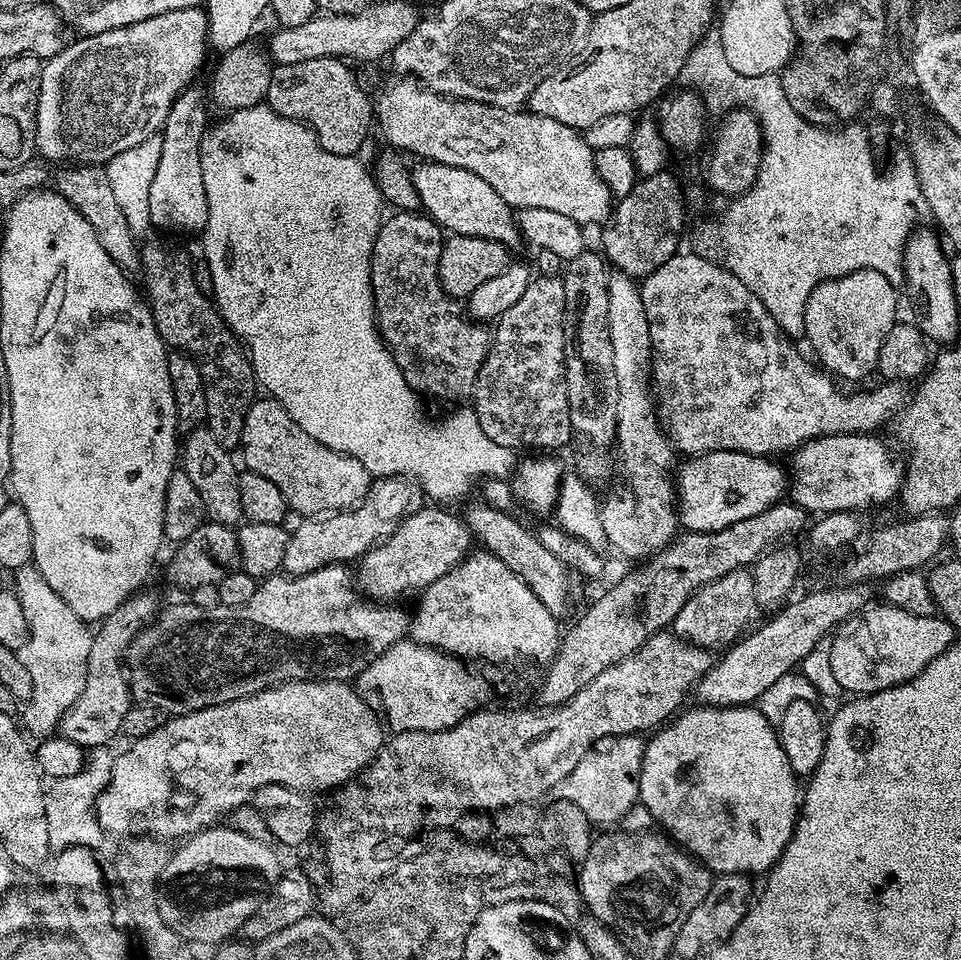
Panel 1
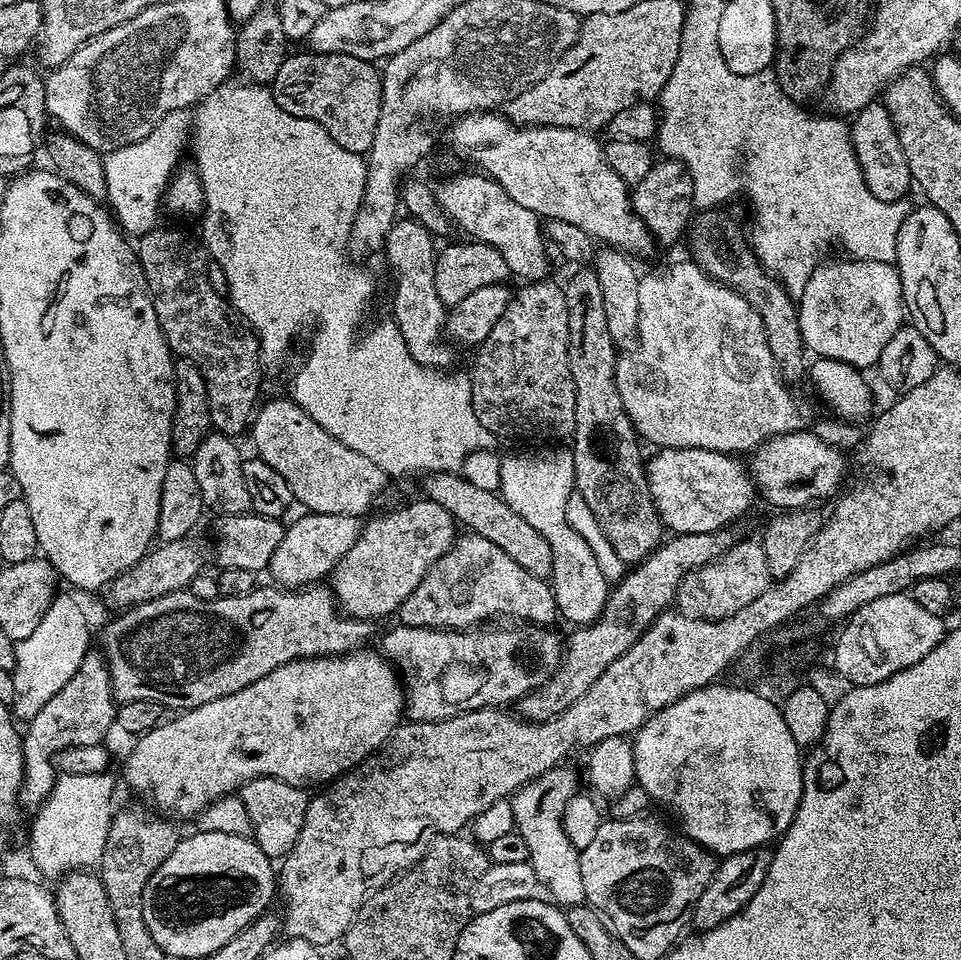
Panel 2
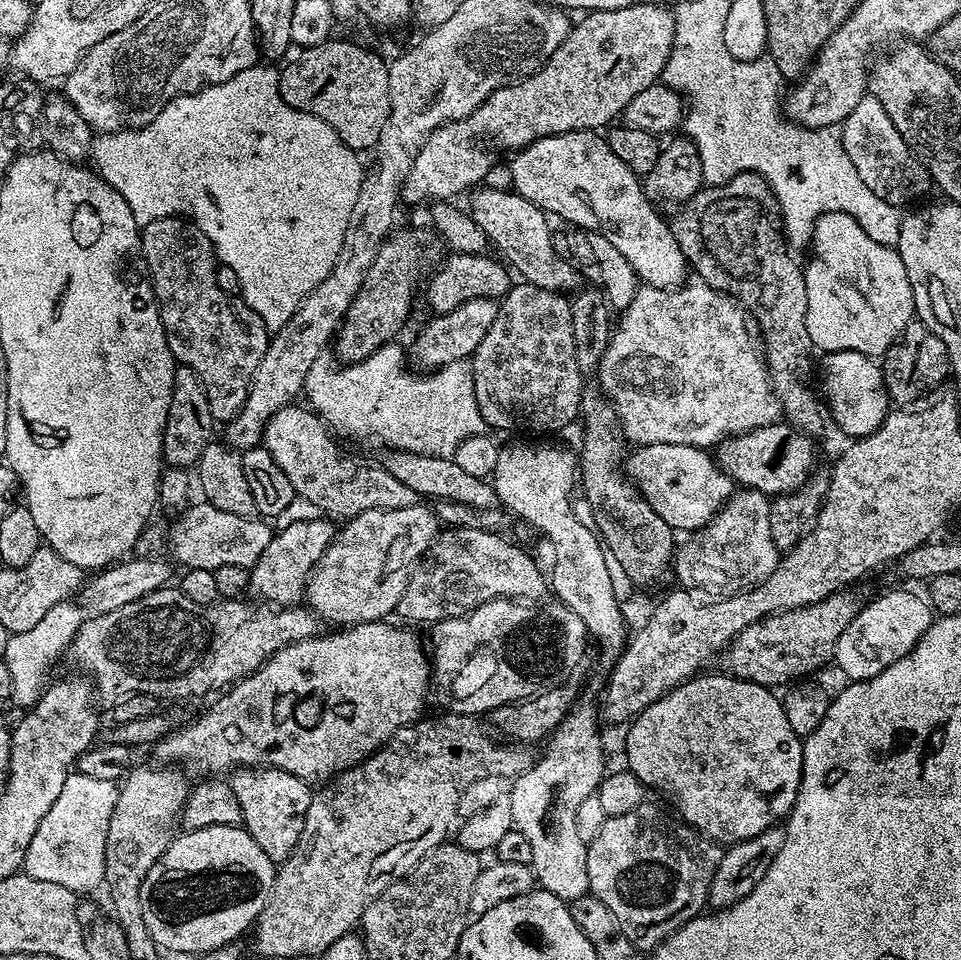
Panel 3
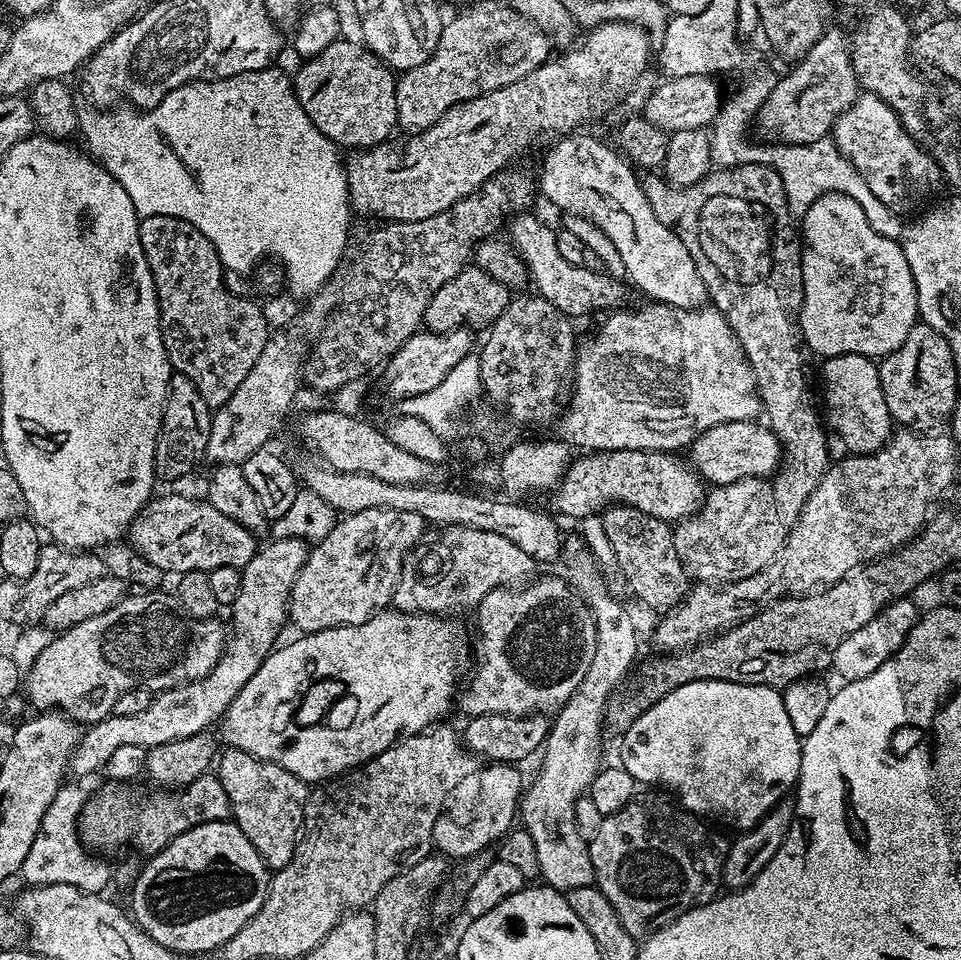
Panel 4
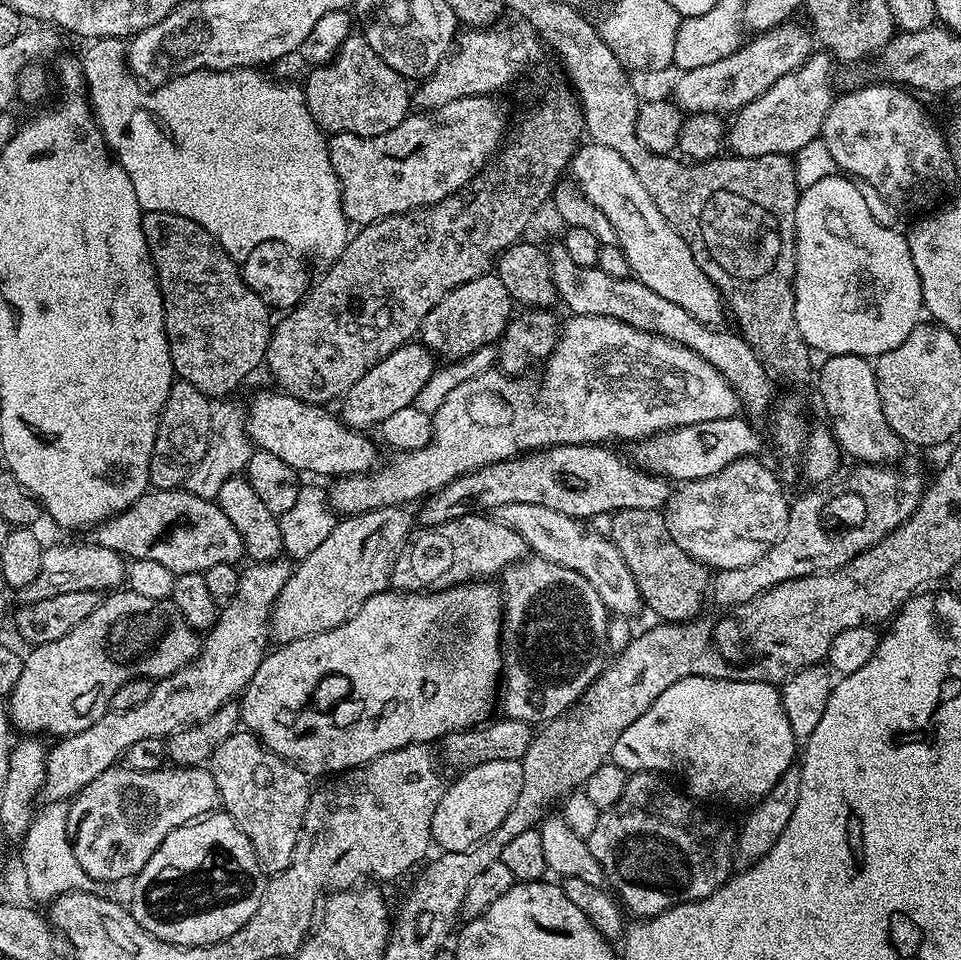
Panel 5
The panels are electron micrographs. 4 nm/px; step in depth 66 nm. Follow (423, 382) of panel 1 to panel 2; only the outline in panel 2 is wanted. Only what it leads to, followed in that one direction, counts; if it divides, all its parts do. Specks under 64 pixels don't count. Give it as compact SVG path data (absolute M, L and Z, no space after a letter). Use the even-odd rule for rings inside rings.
M400 218L392 225L390 234L384 243L382 256L383 259L388 259L388 264L392 267L392 280L396 283L392 288L392 316L396 319L393 320L394 326L400 331L406 342L406 350L410 352L414 362L423 364L426 368L448 370L453 367L453 365L451 366L452 352L448 349L450 347L449 341L442 338L446 332L446 305L438 298L438 290L434 290L434 278L432 277L434 248L432 252L432 241L434 241L433 234L423 225L411 218Z

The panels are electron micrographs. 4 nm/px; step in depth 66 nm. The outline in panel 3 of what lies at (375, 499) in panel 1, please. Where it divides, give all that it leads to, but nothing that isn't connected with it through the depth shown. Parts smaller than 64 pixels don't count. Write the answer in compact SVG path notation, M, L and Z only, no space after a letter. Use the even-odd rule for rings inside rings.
M321 518L314 521L294 522L286 529L273 535L270 546L262 550L262 558L250 569L250 588L260 595L261 601L272 606L296 606L304 596L304 585L322 554L336 537L337 525L331 519Z

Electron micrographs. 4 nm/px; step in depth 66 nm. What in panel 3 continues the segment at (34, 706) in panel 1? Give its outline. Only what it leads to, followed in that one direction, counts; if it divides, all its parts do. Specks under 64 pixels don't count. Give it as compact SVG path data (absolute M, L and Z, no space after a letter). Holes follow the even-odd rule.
M65 602L51 608L43 616L42 622L38 622L38 626L34 626L34 630L13 632L9 635L8 648L2 658L14 681L11 698L13 705L17 704L20 710L27 710L39 702L41 694L50 683L48 675L51 674L52 667L56 664L56 660L52 656L58 655L59 652L67 653L71 649L72 640L78 634L80 625L84 623L85 619L85 613L75 603ZM28 648L44 648L44 652L48 656L32 656L32 652Z

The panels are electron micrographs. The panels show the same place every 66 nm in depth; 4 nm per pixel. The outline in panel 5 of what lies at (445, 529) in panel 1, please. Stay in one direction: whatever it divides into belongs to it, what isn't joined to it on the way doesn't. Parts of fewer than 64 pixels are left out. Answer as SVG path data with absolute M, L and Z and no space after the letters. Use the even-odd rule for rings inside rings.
M403 507L375 508L336 522L329 537L295 565L272 607L270 636L277 645L289 644L345 624L374 594L392 583L398 554L413 535L412 520Z

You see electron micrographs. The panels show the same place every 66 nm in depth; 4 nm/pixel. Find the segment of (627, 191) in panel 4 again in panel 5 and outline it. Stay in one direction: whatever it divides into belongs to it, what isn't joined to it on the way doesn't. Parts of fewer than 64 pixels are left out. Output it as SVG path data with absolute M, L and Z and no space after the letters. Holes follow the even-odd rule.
M591 142L577 147L570 161L575 187L594 207L610 220L616 244L624 252L631 275L641 280L654 294L662 294L669 302L682 306L686 314L694 314L703 324L712 324L722 313L720 291L702 274L690 246L662 218L662 210L654 206L654 198L646 194L646 186L638 182L638 174L630 170L630 162L610 146Z

